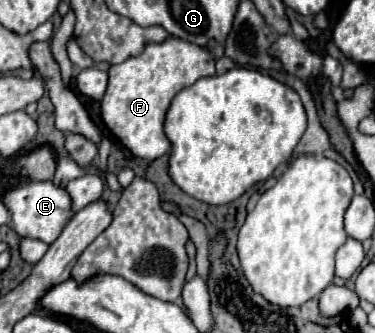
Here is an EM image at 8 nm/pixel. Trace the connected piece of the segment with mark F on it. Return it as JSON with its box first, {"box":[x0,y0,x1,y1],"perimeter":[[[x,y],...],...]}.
{"box":[102,36,214,160],"perimeter":[[[168,36],[160,44],[148,42],[138,56],[132,56],[122,64],[110,66],[110,70],[108,70],[108,76],[110,76],[108,90],[106,90],[106,94],[102,98],[102,120],[108,126],[108,130],[134,156],[144,158],[144,160],[154,160],[154,158],[166,154],[168,148],[170,148],[170,142],[168,142],[168,138],[164,134],[164,118],[166,118],[166,110],[168,110],[172,98],[182,88],[192,86],[198,78],[212,76],[212,74],[214,74],[214,58],[212,58],[212,54],[208,50],[204,50],[204,48],[192,44],[192,42],[184,42],[180,38],[174,38],[174,36]]]}

